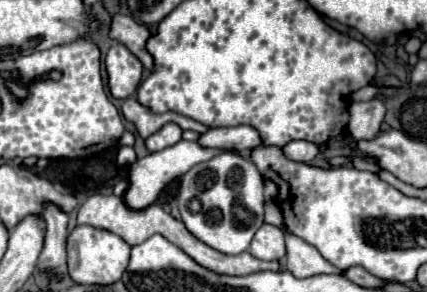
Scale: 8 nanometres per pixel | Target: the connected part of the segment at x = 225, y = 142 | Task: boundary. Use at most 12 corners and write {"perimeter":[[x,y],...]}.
{"perimeter":[[251,126],[211,128],[201,146],[251,150],[261,136]]}

